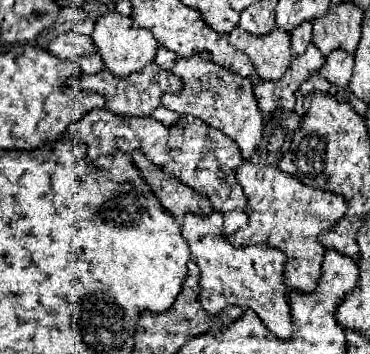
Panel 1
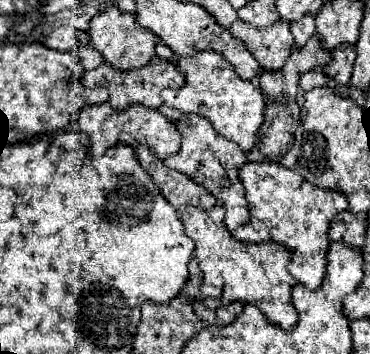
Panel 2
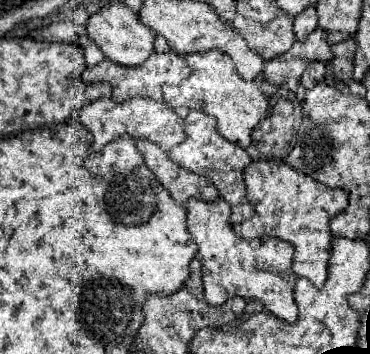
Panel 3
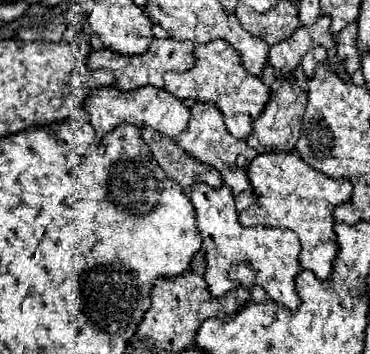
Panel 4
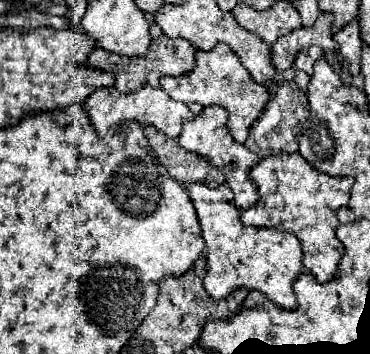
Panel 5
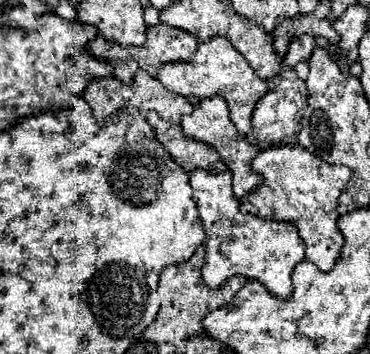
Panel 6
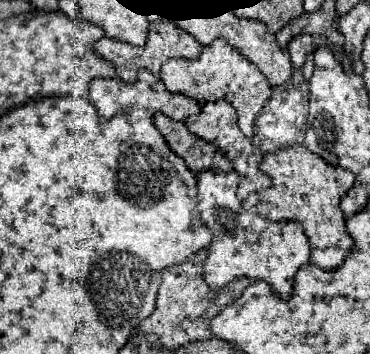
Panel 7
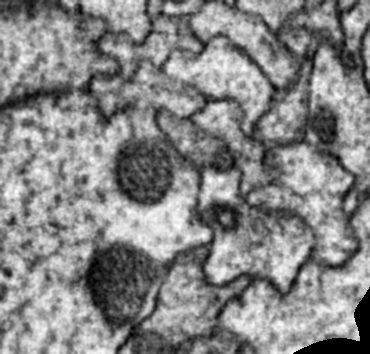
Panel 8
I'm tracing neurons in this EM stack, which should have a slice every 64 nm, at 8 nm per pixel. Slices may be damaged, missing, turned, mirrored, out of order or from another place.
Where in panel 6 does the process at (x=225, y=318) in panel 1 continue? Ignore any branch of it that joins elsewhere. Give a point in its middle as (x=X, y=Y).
(x=181, y=301)

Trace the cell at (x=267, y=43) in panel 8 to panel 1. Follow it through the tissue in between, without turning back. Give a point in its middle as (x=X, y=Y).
(x=178, y=28)

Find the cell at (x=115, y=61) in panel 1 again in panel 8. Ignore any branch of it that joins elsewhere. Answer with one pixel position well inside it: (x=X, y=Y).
(x=124, y=5)

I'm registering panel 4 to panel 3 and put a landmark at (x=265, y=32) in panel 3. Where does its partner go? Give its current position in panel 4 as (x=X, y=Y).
(x=266, y=26)

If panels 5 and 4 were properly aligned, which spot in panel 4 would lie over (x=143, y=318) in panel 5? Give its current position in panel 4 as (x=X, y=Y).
(x=144, y=312)

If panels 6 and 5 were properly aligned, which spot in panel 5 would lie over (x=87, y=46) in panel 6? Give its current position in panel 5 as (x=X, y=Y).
(x=90, y=52)

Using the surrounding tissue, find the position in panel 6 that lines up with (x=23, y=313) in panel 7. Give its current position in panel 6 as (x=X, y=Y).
(x=26, y=319)

